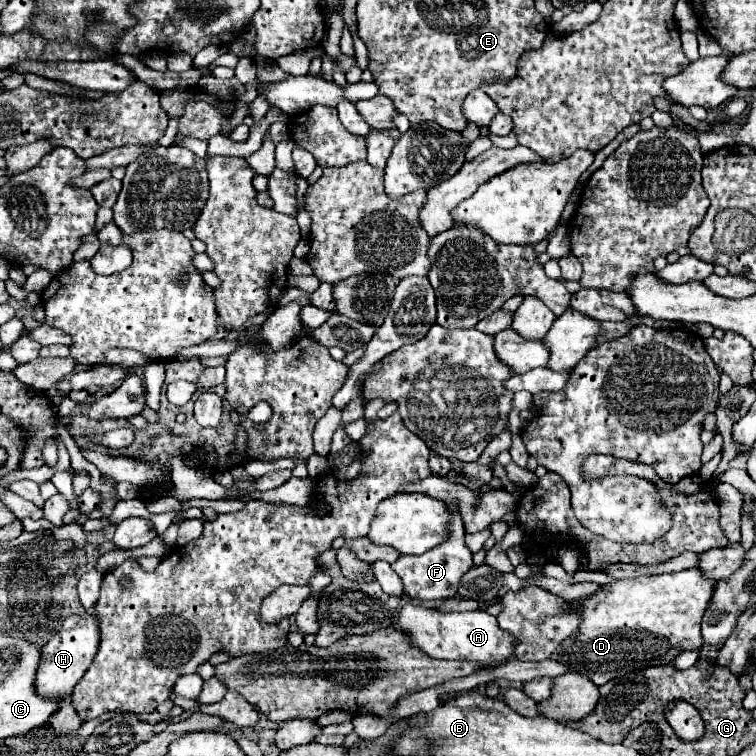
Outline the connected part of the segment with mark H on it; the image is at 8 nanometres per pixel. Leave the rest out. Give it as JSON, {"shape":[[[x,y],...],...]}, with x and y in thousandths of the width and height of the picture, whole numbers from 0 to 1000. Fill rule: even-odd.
{"shape":[[[115,810],[112,817],[99,817],[99,815],[89,817],[83,831],[54,860],[54,873],[46,894],[49,918],[70,926],[94,926],[97,907],[112,894],[115,884],[120,881],[123,868],[128,865],[128,854],[131,854],[128,817],[123,817],[120,810]]]}

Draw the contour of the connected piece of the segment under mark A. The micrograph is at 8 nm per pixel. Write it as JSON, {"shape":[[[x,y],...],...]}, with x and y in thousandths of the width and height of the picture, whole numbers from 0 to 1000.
{"shape":[[[536,799],[528,815],[528,828],[544,844],[544,852],[557,857],[573,870],[586,873],[623,873],[634,878],[668,878],[679,870],[684,844],[660,831],[657,817],[628,807],[628,810],[578,810],[570,804],[557,804],[549,799]]]}

